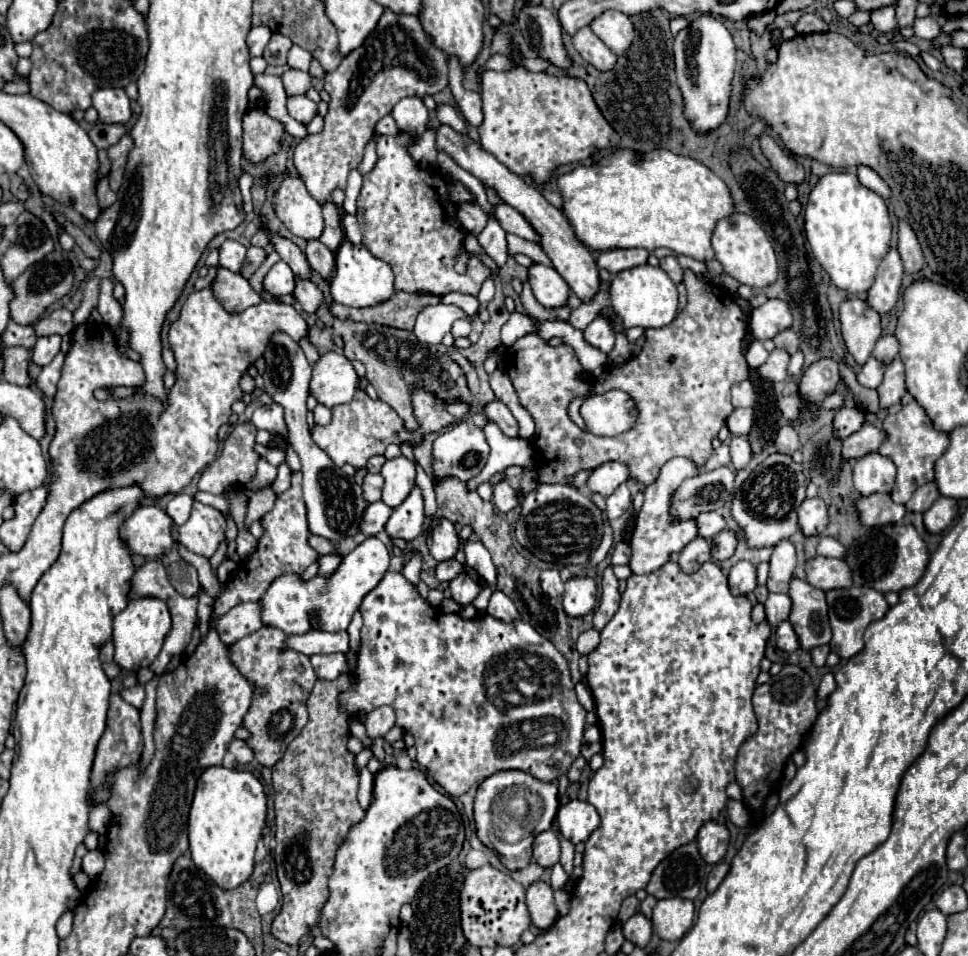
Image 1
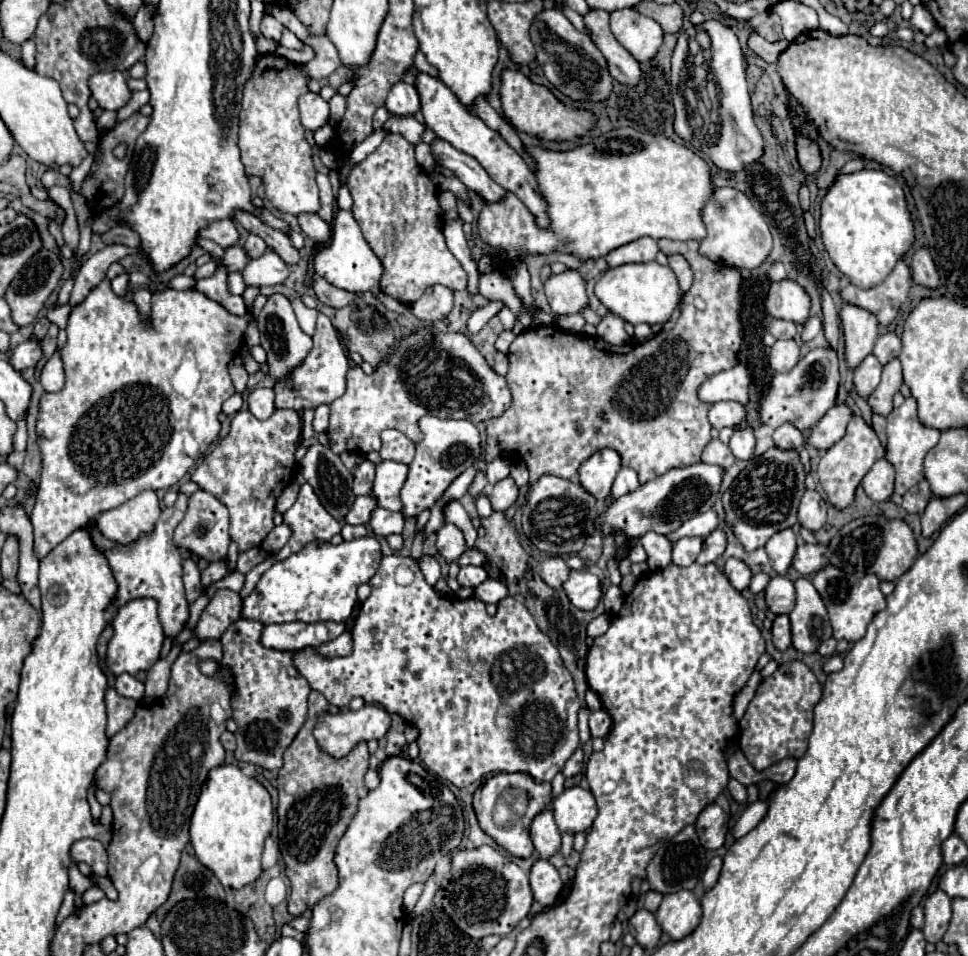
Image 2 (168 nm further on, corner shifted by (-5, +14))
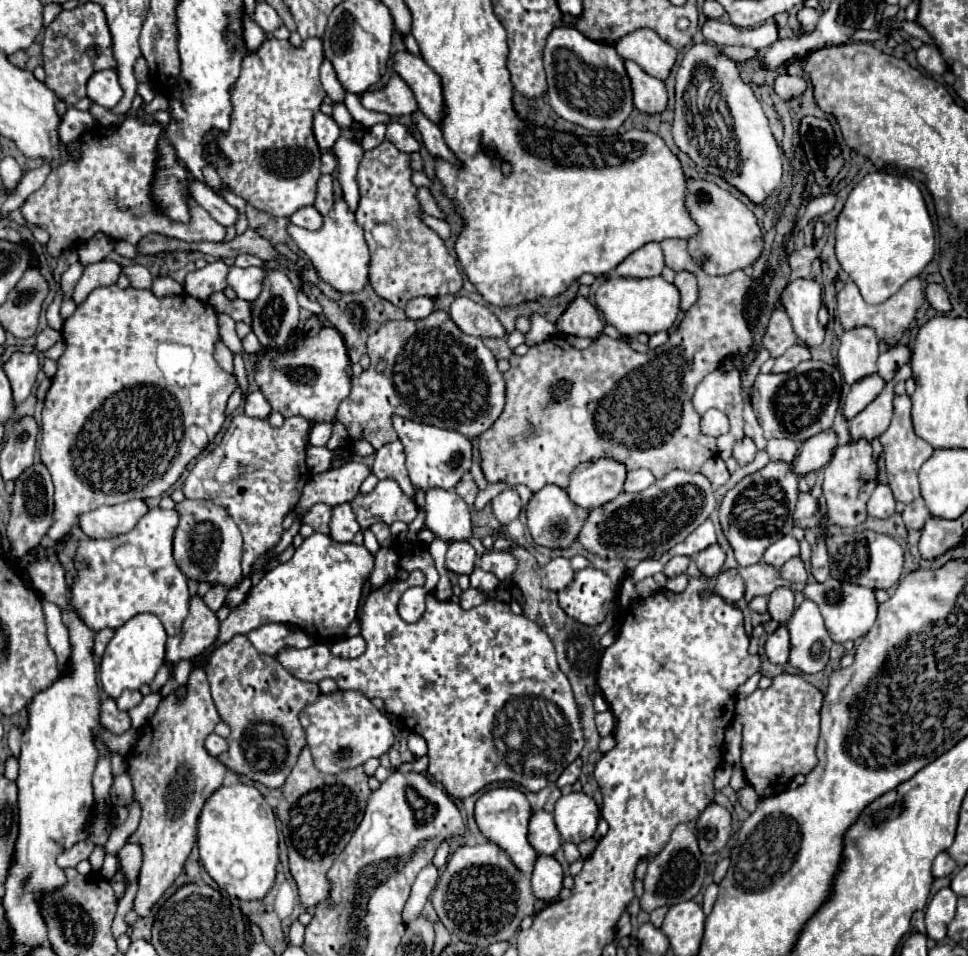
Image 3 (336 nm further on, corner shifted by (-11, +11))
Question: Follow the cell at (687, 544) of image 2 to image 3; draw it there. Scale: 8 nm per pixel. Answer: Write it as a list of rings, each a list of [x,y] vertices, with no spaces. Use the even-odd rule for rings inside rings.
[[[676,555],[676,557],[672,557],[672,559],[664,565],[662,573],[664,573],[664,577],[668,577],[668,579],[670,579],[670,577],[676,577],[676,575],[682,575],[682,573],[686,573],[688,563],[690,563],[690,557]]]

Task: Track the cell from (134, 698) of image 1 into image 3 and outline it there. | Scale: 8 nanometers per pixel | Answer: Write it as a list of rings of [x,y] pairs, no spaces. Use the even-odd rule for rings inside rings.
[[[124,691],[124,693],[116,699],[116,705],[118,705],[120,711],[130,711],[130,709],[136,707],[140,701],[142,701],[140,691]]]

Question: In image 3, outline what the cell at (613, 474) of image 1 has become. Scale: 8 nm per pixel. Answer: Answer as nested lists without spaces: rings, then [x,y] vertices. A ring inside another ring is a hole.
[[[596,459],[580,463],[570,473],[570,485],[566,489],[572,503],[594,509],[606,505],[622,493],[626,479],[626,467],[612,459]]]

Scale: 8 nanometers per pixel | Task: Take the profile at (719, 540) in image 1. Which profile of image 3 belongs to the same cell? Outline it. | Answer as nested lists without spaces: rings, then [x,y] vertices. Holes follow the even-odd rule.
[[[716,543],[716,545],[710,545],[708,549],[700,551],[700,553],[694,557],[700,573],[702,573],[704,577],[708,577],[708,579],[714,579],[714,577],[720,573],[720,569],[722,569],[722,565],[724,565],[724,559],[726,559],[726,555],[724,555],[724,551],[722,551],[722,547],[720,547],[718,543]]]

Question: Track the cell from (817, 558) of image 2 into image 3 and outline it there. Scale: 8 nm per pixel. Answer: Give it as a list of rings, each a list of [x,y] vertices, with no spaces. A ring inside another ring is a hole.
[[[794,557],[792,561],[784,563],[780,569],[776,569],[780,573],[780,577],[784,577],[786,581],[800,581],[804,583],[806,577],[808,577],[808,571],[806,571],[806,565],[802,563],[800,557]]]

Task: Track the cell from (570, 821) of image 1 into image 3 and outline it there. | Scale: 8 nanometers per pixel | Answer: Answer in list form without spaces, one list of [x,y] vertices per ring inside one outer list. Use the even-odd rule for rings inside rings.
[[[572,791],[556,801],[554,821],[562,841],[570,841],[578,845],[590,839],[596,831],[598,817],[600,813],[594,799],[582,791],[580,793]]]

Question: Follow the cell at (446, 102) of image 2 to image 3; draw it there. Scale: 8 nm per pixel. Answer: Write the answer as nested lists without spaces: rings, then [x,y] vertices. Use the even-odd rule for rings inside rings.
[[[398,51],[394,55],[394,71],[408,83],[412,89],[418,109],[434,123],[440,123],[444,117],[444,101],[442,101],[442,83],[440,77],[410,51]]]

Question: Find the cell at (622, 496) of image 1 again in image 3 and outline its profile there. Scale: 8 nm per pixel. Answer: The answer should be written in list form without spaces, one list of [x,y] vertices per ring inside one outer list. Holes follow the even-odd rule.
[[[636,469],[636,471],[630,471],[628,473],[626,483],[624,483],[624,491],[638,493],[638,491],[648,489],[654,481],[656,481],[656,477],[648,469]]]

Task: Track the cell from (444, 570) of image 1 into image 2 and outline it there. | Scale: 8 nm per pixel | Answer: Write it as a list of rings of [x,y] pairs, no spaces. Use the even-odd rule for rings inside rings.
[[[466,550],[462,554],[462,558],[458,558],[458,566],[468,566],[468,564],[474,564],[474,566],[482,566],[486,562],[486,554],[480,552],[480,550]]]

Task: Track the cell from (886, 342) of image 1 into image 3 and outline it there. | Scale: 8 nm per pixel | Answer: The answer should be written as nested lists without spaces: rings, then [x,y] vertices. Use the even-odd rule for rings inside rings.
[[[894,345],[890,349],[886,349],[884,353],[880,353],[878,357],[878,375],[884,381],[890,381],[894,377],[894,373],[910,361],[910,351],[904,345]]]

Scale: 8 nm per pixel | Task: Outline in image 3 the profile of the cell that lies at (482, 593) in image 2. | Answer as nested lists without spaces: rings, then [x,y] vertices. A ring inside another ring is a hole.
[[[466,589],[466,591],[462,591],[460,593],[460,607],[462,609],[472,609],[472,607],[476,607],[476,605],[480,605],[482,601],[486,601],[488,597],[482,593],[482,591],[478,591],[478,589]]]

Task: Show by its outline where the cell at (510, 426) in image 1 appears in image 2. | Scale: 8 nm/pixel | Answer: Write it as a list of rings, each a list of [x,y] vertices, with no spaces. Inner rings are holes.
[[[430,326],[398,342],[390,362],[380,364],[372,376],[366,376],[360,366],[354,366],[346,378],[346,392],[330,404],[332,412],[326,430],[330,448],[336,454],[368,454],[370,450],[380,450],[380,432],[386,428],[396,428],[412,442],[418,442],[422,440],[418,420],[426,414],[480,422],[502,416],[512,402],[506,380],[486,364],[466,336],[438,332]]]

